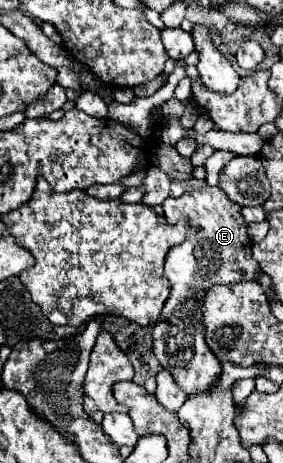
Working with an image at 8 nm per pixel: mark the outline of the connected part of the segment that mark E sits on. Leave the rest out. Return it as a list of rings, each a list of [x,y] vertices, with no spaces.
[[[206,185],[204,189],[186,191],[178,199],[168,197],[162,205],[164,215],[171,225],[178,221],[188,223],[186,241],[172,247],[166,255],[164,275],[172,283],[172,291],[162,309],[162,321],[154,325],[154,355],[160,365],[170,371],[176,383],[188,393],[208,391],[214,377],[220,375],[220,361],[206,345],[202,323],[202,299],[216,283],[234,283],[236,277],[258,277],[260,267],[250,253],[250,239],[246,221],[242,219],[240,205],[230,201],[220,187]]]

